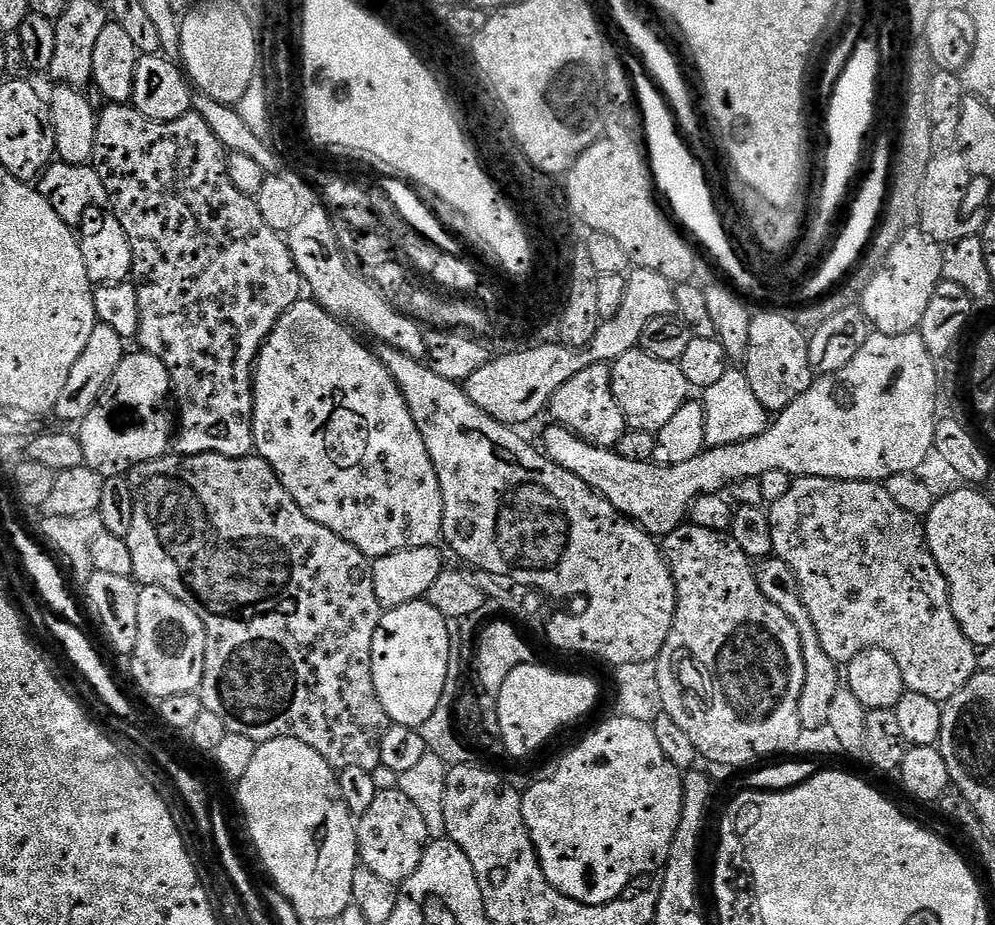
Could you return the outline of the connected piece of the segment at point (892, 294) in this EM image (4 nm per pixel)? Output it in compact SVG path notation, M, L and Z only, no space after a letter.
M913 226L896 241L884 263L867 277L862 307L869 325L887 336L901 336L920 327L935 290L945 279L944 248L936 245L927 231Z

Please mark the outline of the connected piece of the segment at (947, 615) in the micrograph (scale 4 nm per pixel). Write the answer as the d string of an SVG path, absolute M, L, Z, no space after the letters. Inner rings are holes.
M801 476L793 479L790 490L786 490L783 498L778 498L768 509L770 534L772 535L772 551L775 559L786 562L790 570L796 575L800 587L800 596L804 599L804 609L810 614L814 626L818 630L818 638L822 642L822 650L830 654L830 658L838 666L846 666L858 654L870 648L880 648L894 656L898 668L902 671L905 687L910 690L918 689L927 692L937 701L946 702L960 689L961 685L975 676L978 665L978 650L965 636L959 622L954 618L952 596L949 594L948 580L942 574L938 562L932 557L928 548L927 531L922 527L921 521L912 513L907 512L888 493L887 487L880 482L865 482L863 480L831 480L817 476Z

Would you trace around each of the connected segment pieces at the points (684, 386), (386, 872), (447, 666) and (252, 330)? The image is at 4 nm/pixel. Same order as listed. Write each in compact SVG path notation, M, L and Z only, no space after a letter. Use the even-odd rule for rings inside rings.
M633 350L622 354L611 365L611 370L612 393L629 429L653 434L659 432L690 398L690 385L679 363L659 360L646 351Z
M378 798L356 825L356 847L363 867L374 870L378 878L400 886L418 870L430 837L422 814L405 798Z
M427 599L415 600L406 606L389 608L381 615L380 625L374 634L372 647L372 673L374 674L374 690L380 699L382 710L389 721L398 727L423 729L425 722L438 710L438 702L443 696L447 674L453 671L452 636L448 633L449 621L444 615L428 603Z
M212 176L212 190L204 188L196 192L194 198L190 198L190 204L195 205L196 212L200 210L200 228L168 228L168 232L156 232L152 228L152 236L144 236L144 232L136 232L132 228L130 250L132 251L132 274L134 287L137 294L137 306L140 311L140 326L138 333L139 347L143 351L160 357L166 366L166 370L172 379L172 392L176 396L176 404L180 407L180 433L174 436L174 448L181 453L181 457L201 455L203 452L213 452L229 456L231 460L242 460L246 456L253 455L252 443L252 411L254 410L254 398L252 397L252 378L256 366L256 356L260 353L260 347L274 330L274 326L280 321L280 316L291 304L301 299L300 284L302 277L296 264L292 261L292 251L288 249L285 237L279 231L271 229L266 224L266 219L259 212L259 206L255 199L240 192L231 184L231 178Z

